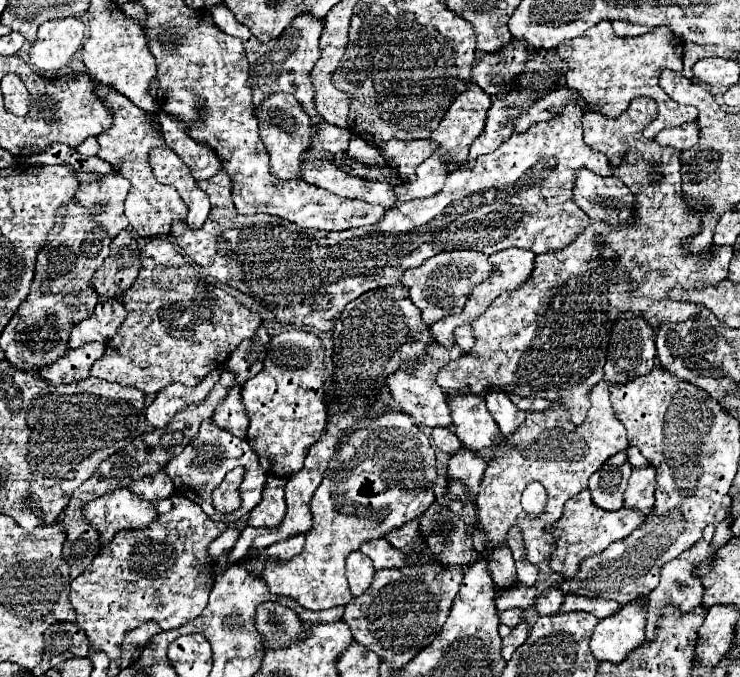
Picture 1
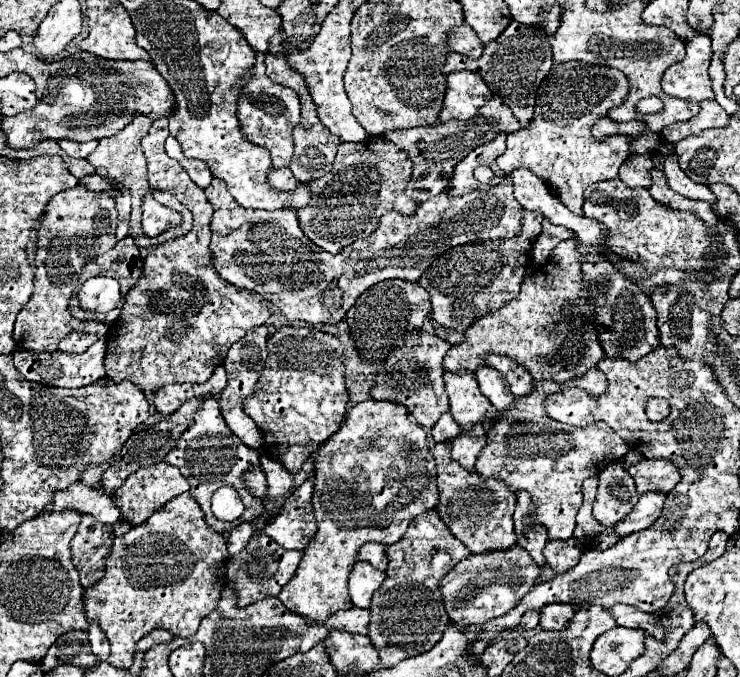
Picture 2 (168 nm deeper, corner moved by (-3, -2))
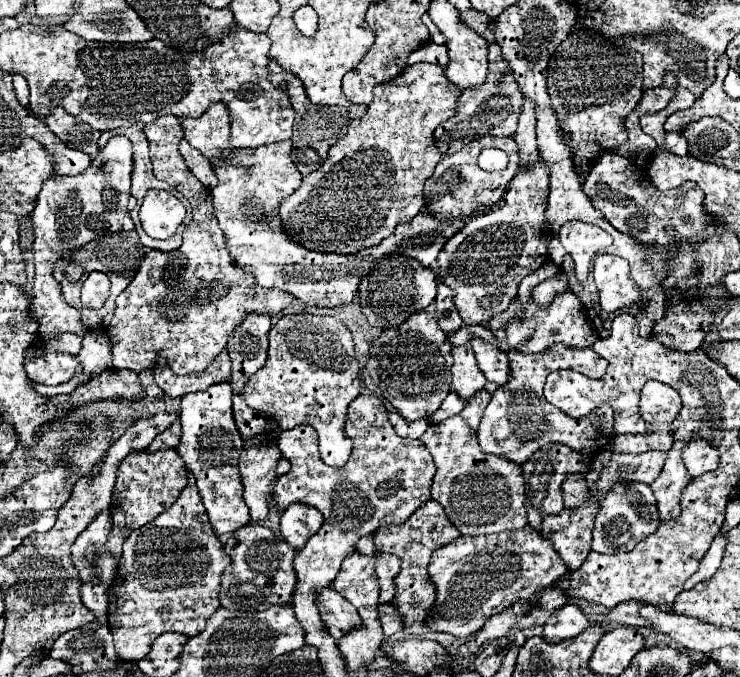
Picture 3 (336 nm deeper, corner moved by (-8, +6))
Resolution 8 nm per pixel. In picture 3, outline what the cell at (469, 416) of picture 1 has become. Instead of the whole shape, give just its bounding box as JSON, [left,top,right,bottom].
[451,345,485,401]

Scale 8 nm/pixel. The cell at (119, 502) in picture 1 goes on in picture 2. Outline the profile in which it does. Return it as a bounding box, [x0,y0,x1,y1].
[48,481,120,523]

